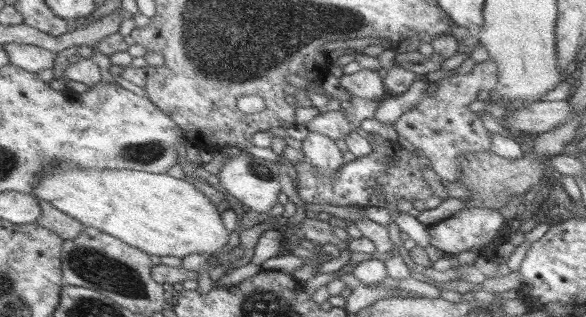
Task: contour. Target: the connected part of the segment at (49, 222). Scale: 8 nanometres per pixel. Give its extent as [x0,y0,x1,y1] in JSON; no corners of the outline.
[36,200,84,241]

